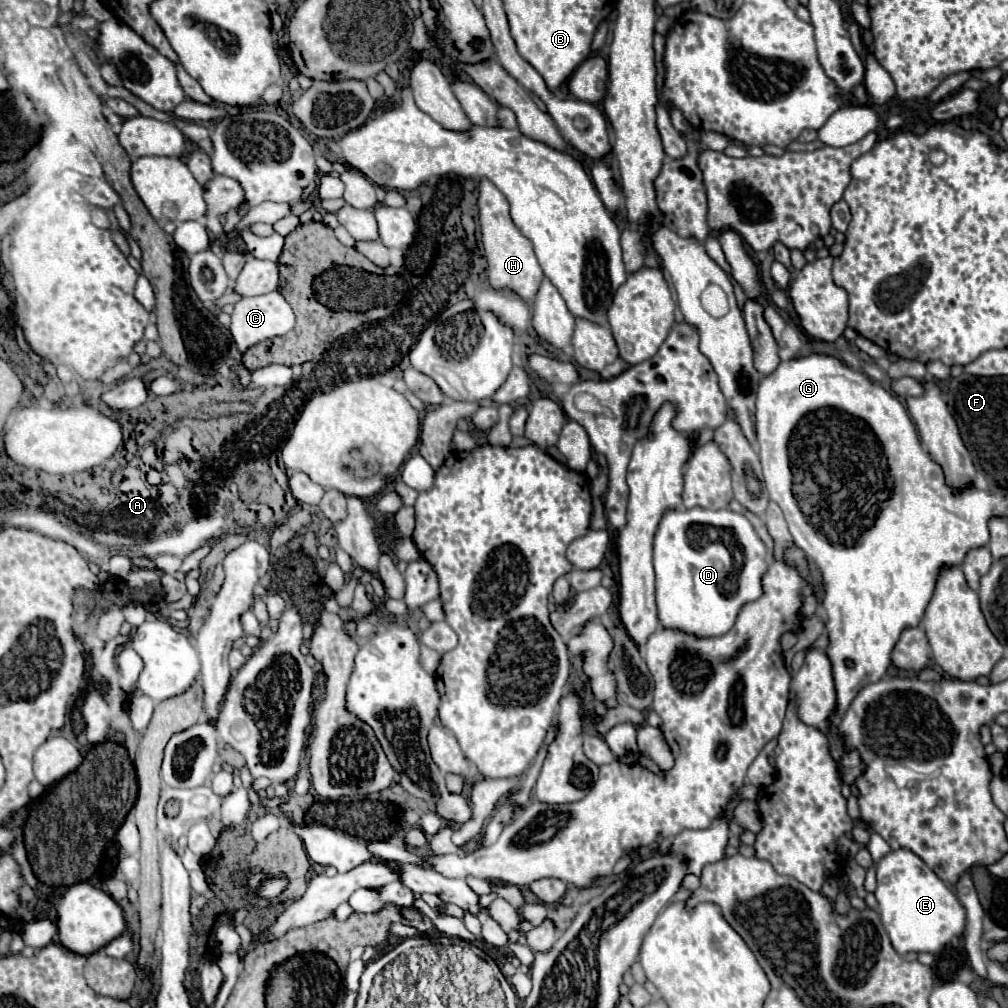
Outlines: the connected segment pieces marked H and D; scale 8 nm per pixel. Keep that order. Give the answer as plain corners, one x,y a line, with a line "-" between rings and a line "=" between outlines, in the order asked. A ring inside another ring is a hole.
479,180
479,222
481,222
481,234
483,234
483,250
487,258
487,276
489,284
495,290
511,290
519,298
523,298
527,304
533,304
537,296
537,288
543,280
543,270
535,258
531,242
515,228
511,216
509,216
509,204
507,198
487,180
=
669,510
655,534
653,544
653,566
657,576
657,608
659,620
665,628
677,628
681,632
689,632
691,636
721,636
731,630
739,610
757,598
761,598
763,586
761,578
767,562
767,548
757,536
751,522
733,510

